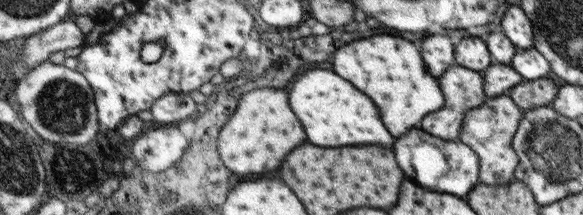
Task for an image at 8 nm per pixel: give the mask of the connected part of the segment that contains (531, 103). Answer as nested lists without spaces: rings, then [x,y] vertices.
[[[553,76],[524,80],[507,94],[523,110],[550,105],[557,97],[559,82]]]

